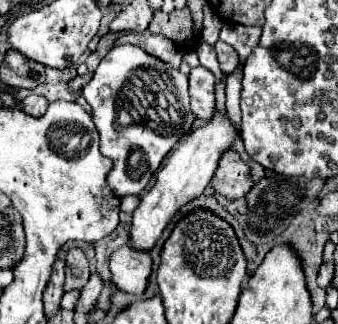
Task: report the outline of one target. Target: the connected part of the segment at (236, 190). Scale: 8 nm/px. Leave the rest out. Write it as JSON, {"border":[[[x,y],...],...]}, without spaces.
{"border":[[[224,151],[218,161],[218,169],[212,177],[212,189],[234,201],[246,197],[252,185],[254,183],[250,177],[250,167],[240,159],[236,151]]]}

